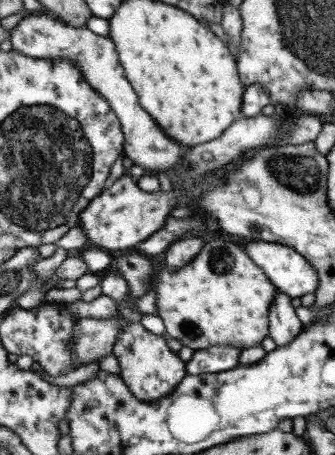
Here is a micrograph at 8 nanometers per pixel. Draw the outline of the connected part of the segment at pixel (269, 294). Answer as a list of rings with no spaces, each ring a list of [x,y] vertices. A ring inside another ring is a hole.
[[[214,240],[208,242],[208,246],[206,245],[186,266],[169,268],[169,265],[165,264],[160,268],[162,269],[153,276],[153,289],[158,292],[156,306],[158,315],[164,319],[167,326],[166,338],[175,338],[183,346],[198,351],[218,345],[248,349],[260,346],[264,338],[269,336],[270,309],[273,308],[279,290],[245,249],[242,250],[232,242]]]

